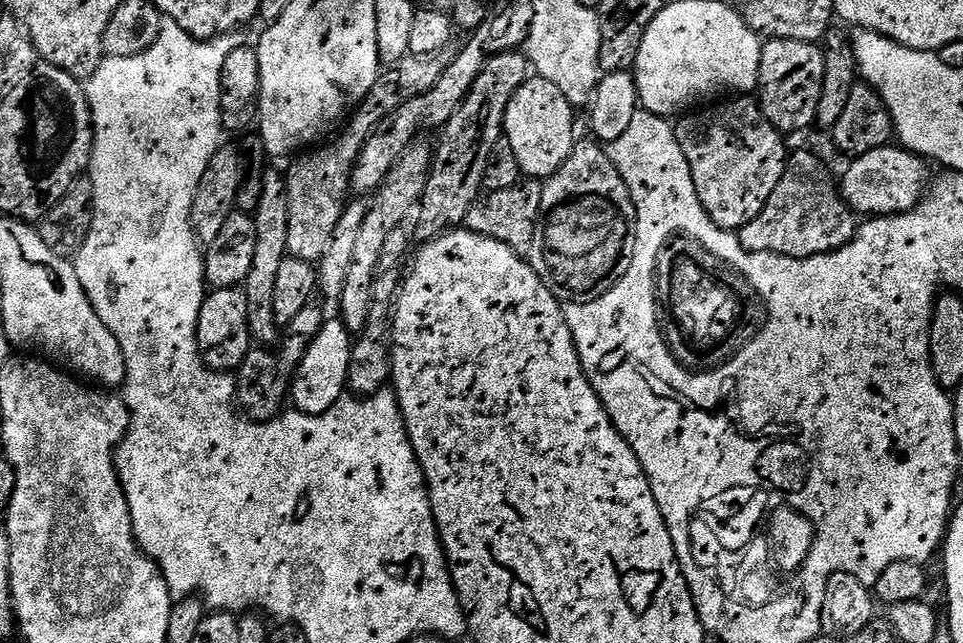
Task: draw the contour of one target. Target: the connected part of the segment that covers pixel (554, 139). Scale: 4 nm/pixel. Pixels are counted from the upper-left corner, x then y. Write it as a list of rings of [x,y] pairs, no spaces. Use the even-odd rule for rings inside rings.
[[[528,78],[519,89],[511,93],[510,98],[512,98],[512,101],[509,102],[508,109],[504,112],[505,118],[508,119],[506,139],[518,160],[519,171],[525,177],[547,177],[567,162],[572,151],[578,145],[576,116],[572,113],[573,101],[570,99],[569,93],[562,91],[560,85],[555,84],[552,80],[543,78]]]

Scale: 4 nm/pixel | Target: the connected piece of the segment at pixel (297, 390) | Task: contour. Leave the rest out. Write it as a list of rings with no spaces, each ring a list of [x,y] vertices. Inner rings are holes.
[[[327,319],[322,330],[309,341],[307,351],[303,360],[297,368],[290,384],[292,396],[299,411],[308,414],[320,414],[330,409],[339,401],[342,396],[340,392],[346,390],[349,385],[348,374],[352,360],[352,350],[354,345],[353,335],[348,329],[343,319]],[[340,392],[340,393],[336,393]],[[328,396],[328,397],[327,397]]]

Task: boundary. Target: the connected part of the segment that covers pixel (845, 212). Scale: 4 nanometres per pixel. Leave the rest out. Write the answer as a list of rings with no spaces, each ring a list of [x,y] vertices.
[[[807,154],[804,157],[796,158],[780,179],[779,186],[766,202],[762,214],[751,225],[750,232],[753,232],[756,237],[750,244],[756,250],[771,249],[778,253],[787,253],[797,257],[812,256],[820,252],[831,252],[848,243],[855,236],[857,227],[857,217],[845,204],[837,181],[825,167],[825,161],[820,158],[815,160],[812,154]]]

